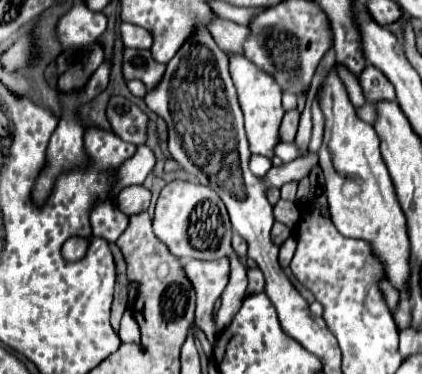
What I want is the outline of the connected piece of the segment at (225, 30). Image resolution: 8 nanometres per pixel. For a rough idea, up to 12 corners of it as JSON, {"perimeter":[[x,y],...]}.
{"perimeter":[[215,16],[207,30],[225,54],[243,54],[247,26]]}

